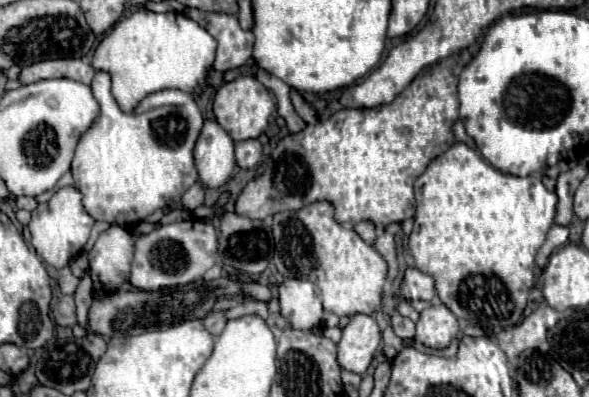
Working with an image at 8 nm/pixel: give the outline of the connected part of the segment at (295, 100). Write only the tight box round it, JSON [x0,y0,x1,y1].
[291,89,319,123]

